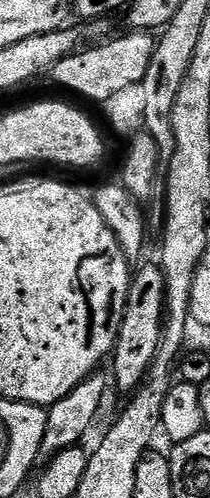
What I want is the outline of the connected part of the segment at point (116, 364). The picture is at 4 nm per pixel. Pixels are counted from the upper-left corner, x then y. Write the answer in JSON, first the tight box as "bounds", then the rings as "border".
{"bounds":[111,265,165,391],"border":[[[160,265],[145,266],[141,271],[132,275],[129,284],[129,299],[125,305],[125,315],[121,321],[119,328],[119,336],[117,337],[117,345],[114,346],[111,355],[111,363],[113,362],[113,378],[111,374],[111,382],[118,386],[121,390],[136,391],[137,387],[144,382],[145,377],[149,375],[151,364],[155,360],[155,352],[161,343],[161,328],[165,316],[165,281],[163,280],[163,272]]]}

